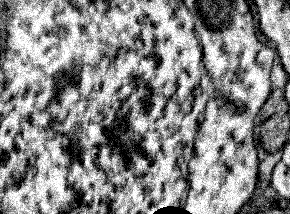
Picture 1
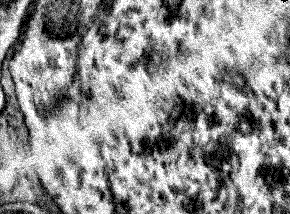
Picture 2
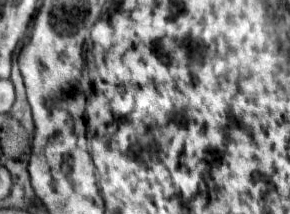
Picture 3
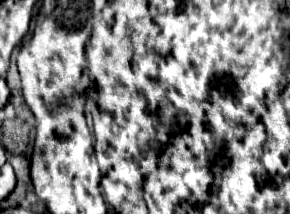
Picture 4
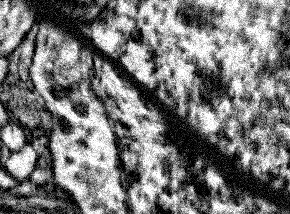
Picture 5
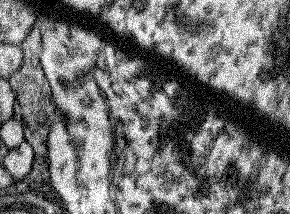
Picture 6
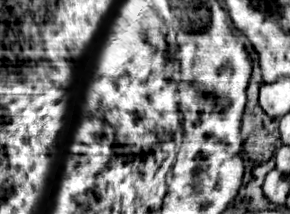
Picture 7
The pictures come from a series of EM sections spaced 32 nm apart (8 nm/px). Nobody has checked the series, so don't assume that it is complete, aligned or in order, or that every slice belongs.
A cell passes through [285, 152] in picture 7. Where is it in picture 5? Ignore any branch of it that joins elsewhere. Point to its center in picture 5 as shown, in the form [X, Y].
[12, 135]

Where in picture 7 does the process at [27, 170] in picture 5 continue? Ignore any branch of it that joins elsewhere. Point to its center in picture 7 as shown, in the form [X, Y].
[276, 187]

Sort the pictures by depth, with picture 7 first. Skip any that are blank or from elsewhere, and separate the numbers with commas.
7, 3, 2, 4, 1, 6, 5

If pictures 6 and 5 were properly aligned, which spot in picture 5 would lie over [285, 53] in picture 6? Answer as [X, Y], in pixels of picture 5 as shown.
[289, 44]

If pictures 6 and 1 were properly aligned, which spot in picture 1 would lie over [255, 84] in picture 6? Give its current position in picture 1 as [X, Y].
[16, 60]

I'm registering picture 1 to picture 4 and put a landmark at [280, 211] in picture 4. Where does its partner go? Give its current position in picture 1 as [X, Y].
[9, 211]

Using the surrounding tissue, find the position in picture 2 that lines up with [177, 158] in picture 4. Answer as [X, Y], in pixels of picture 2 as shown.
[185, 153]

